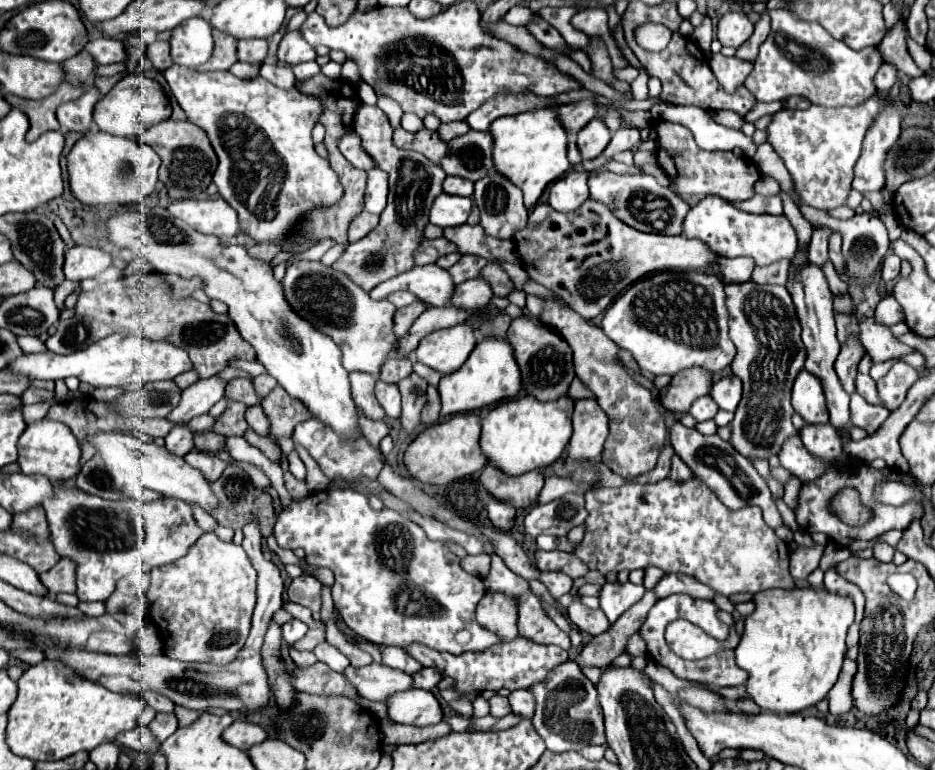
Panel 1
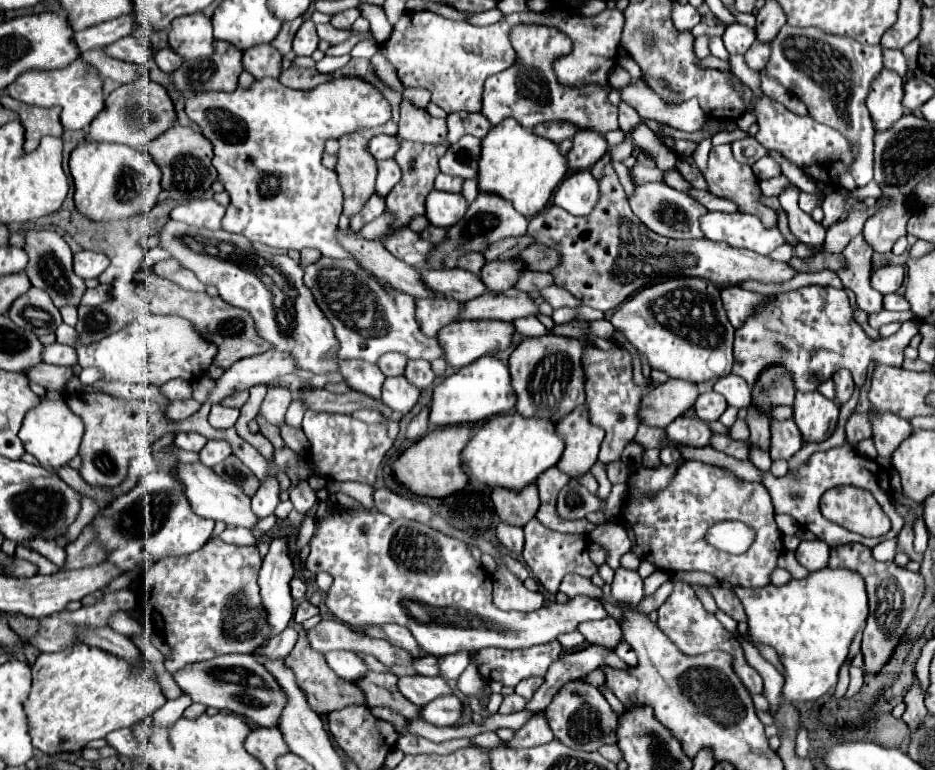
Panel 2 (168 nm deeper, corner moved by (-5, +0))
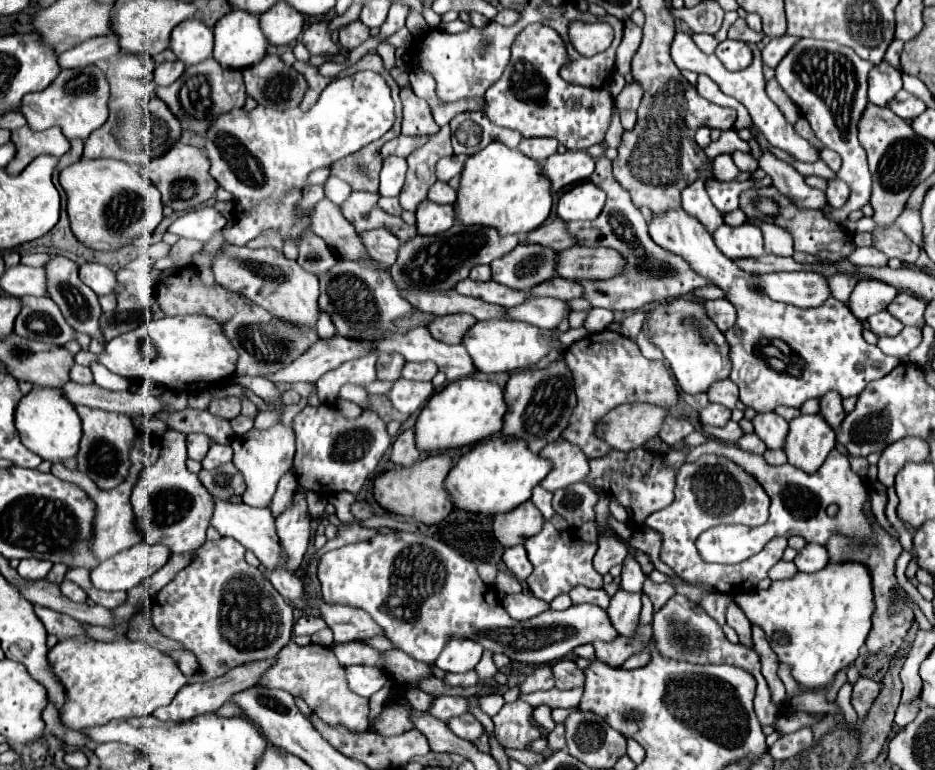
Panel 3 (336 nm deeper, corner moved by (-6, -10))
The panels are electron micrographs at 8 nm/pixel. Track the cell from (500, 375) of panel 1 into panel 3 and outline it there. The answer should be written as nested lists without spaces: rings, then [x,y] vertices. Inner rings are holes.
[[[462,378],[450,382],[446,388],[438,390],[418,414],[414,426],[418,450],[436,452],[436,450],[450,450],[476,444],[502,430],[504,414],[506,414],[504,390],[498,384],[478,378]]]

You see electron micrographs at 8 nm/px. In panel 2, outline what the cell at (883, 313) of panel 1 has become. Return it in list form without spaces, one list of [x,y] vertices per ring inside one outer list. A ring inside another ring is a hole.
[[[885,294],[883,308],[885,310],[909,310],[909,302],[901,294]]]

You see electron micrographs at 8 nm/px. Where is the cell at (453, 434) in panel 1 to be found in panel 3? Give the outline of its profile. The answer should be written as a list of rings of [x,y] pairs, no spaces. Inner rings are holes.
[[[430,454],[408,468],[392,468],[374,480],[374,500],[390,514],[412,518],[420,524],[438,524],[452,512],[452,502],[444,490],[444,478],[452,468],[446,454]]]

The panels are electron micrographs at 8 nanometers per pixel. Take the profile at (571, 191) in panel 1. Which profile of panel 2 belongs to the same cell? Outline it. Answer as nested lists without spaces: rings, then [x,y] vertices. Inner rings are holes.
[[[585,170],[567,176],[559,184],[553,202],[573,216],[587,216],[593,210],[597,198],[599,198],[599,184],[591,176],[591,172]]]

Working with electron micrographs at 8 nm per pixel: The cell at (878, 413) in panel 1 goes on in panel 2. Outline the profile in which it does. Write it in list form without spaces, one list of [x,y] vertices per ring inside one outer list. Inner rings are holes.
[[[873,410],[869,412],[869,422],[873,426],[877,462],[881,462],[881,466],[889,466],[893,450],[913,432],[913,428],[907,420],[897,418],[895,414],[877,414]]]

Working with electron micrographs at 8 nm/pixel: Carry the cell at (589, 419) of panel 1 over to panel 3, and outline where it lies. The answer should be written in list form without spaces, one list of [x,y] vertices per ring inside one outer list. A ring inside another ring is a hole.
[[[558,438],[556,442],[550,442],[546,448],[542,448],[542,452],[538,452],[538,456],[552,462],[552,470],[540,482],[540,486],[546,488],[548,492],[582,482],[590,472],[588,458],[584,456],[584,452],[580,452],[578,448],[574,448],[572,444],[568,444],[562,438]]]

